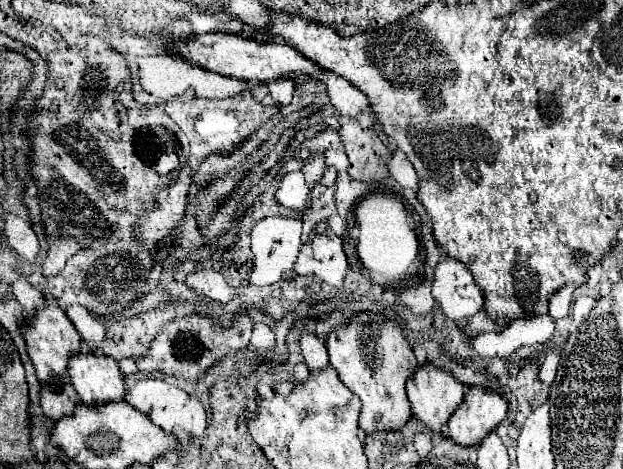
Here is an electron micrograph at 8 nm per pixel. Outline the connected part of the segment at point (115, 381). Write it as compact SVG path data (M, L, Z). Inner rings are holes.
M72 354L68 360L70 382L88 406L98 406L106 402L124 400L124 374L114 358L102 354Z

